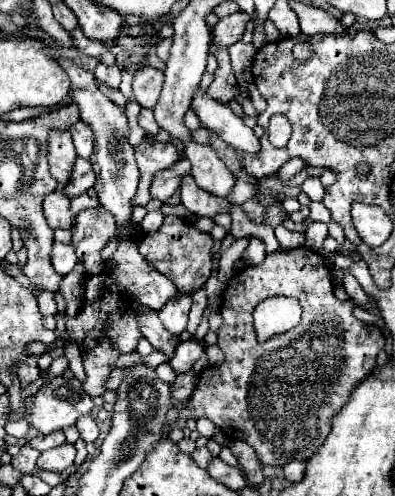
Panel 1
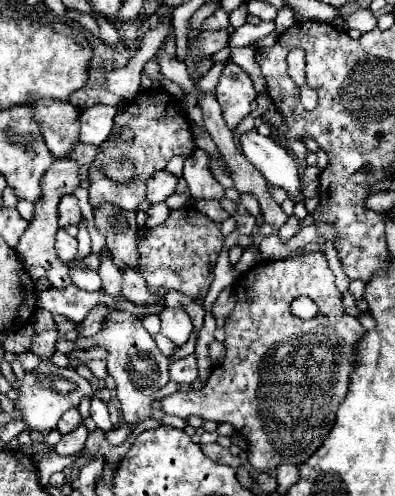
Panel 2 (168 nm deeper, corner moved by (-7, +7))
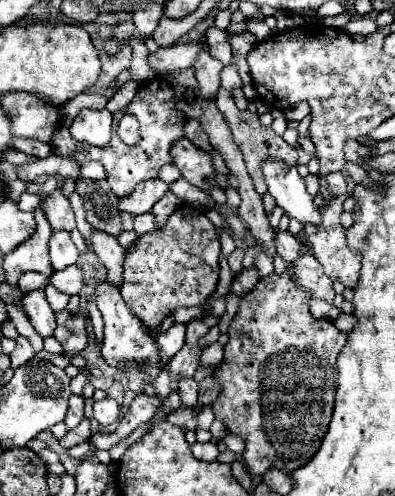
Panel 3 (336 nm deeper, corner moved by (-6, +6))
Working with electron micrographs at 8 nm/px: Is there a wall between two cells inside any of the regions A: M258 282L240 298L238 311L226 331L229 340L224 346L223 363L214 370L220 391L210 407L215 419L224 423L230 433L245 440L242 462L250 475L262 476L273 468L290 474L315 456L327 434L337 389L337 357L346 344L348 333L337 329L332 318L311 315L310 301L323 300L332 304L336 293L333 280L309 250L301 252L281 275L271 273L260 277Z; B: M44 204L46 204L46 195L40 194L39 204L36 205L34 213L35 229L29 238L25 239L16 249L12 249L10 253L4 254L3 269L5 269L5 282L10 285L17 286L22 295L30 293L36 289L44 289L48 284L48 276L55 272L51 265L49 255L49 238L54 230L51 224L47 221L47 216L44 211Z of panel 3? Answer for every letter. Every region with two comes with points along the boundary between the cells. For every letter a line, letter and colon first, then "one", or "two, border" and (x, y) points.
A: one
B: two, border (47, 276), (41, 272), (28, 270), (18, 278), (17, 285)

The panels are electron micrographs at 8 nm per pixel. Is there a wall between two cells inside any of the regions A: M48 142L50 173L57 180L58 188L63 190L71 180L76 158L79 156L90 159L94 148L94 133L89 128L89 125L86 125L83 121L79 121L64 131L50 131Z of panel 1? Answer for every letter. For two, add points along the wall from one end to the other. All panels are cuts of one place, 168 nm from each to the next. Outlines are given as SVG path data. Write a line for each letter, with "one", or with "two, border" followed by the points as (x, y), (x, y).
A: two, border (65, 130), (71, 137), (77, 156)

